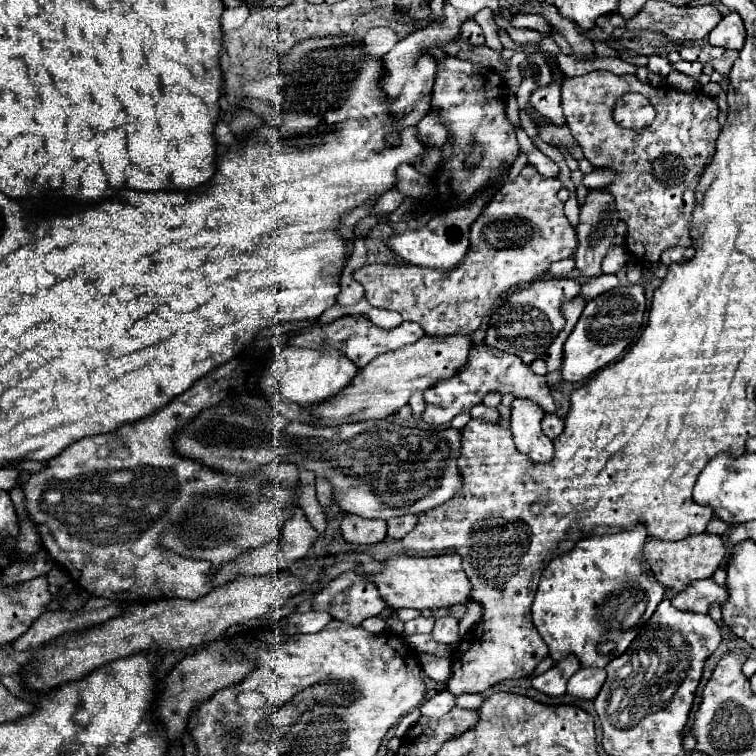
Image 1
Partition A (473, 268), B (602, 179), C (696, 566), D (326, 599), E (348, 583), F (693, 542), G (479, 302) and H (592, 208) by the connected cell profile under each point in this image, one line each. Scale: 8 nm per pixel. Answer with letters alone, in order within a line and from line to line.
A G
B
C F
D E
H

